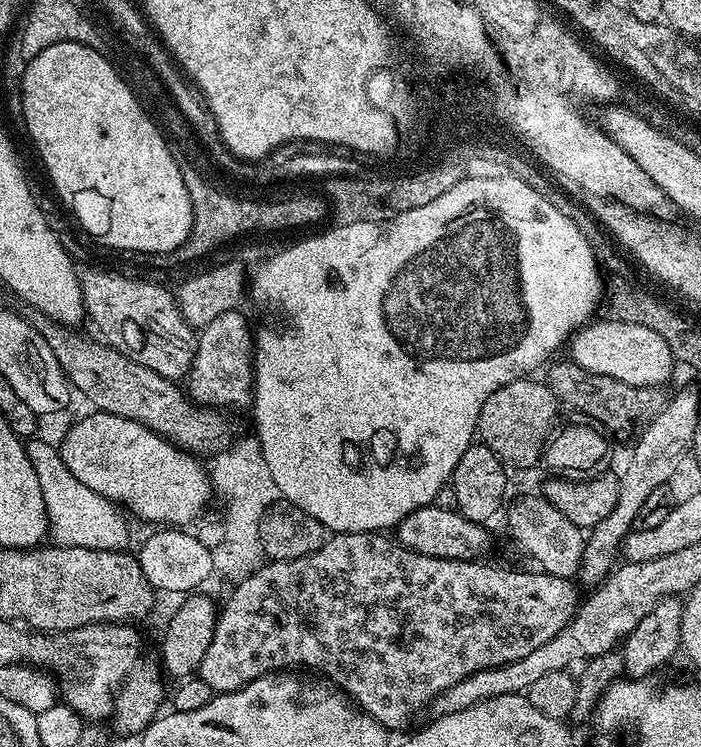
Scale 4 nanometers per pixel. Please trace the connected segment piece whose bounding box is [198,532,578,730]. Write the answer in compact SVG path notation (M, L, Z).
M337 532L329 535L324 545L314 550L314 554L306 554L302 558L293 560L264 562L256 572L233 587L232 597L219 609L210 650L206 650L206 658L202 658L198 669L199 679L205 680L211 686L213 693L219 694L238 690L258 678L270 675L271 672L292 670L297 667L295 664L305 664L308 668L317 668L321 672L317 672L321 677L327 678L340 691L348 693L360 705L360 709L369 712L382 727L389 730L404 728L411 722L415 712L423 713L428 703L438 694L442 694L442 690L446 690L451 684L462 682L462 678L478 670L486 670L509 664L518 658L526 658L526 654L538 650L542 642L550 642L550 638L554 638L554 634L558 634L558 630L562 630L562 626L569 624L576 614L577 585L571 579L558 578L543 570L515 572L512 568L495 568L492 564L484 563L488 562L477 562L475 559L443 560L418 554L414 550L403 548L399 540L391 535L380 532Z

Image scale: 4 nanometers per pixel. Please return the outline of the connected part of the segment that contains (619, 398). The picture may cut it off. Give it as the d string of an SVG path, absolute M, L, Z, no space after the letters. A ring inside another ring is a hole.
M572 359L559 360L555 361L556 365L553 363L547 369L549 370L548 377L546 377L548 389L555 394L561 405L569 404L570 407L577 408L584 415L581 417L603 426L609 433L628 432L635 424L643 426L656 417L658 410L662 410L666 399L663 387L635 388L627 385L626 382L618 381L617 378L590 373L589 370L576 365Z

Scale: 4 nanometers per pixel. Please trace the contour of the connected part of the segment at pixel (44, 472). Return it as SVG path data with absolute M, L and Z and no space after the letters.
M29 439L26 449L30 466L34 466L34 474L37 475L38 486L41 487L42 502L46 504L48 532L53 536L52 540L62 547L116 552L127 549L128 524L124 521L125 513L102 494L90 490L90 486L78 482L78 478L74 478L74 474L66 470L57 445L47 444L40 439Z

